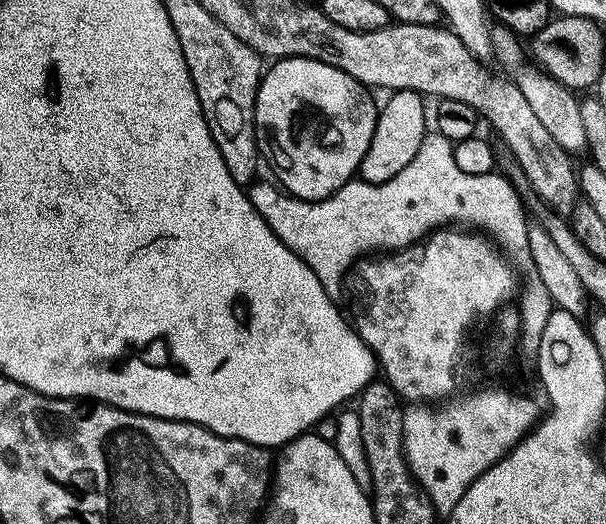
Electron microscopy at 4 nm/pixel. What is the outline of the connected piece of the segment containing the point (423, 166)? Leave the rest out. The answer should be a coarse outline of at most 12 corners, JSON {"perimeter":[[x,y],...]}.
{"perimeter":[[430,135],[398,179],[311,202],[250,196],[333,299],[352,261],[475,227],[535,274],[499,172],[465,175]]}

